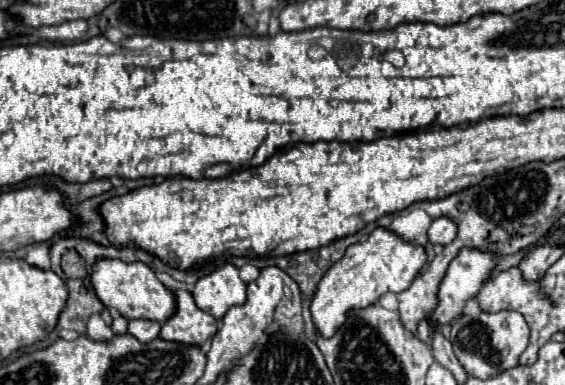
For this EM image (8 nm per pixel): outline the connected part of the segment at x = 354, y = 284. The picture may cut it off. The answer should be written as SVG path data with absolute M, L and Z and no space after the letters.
M375 229L367 241L351 245L345 255L319 281L313 301L309 305L313 327L321 337L333 337L345 325L349 311L369 307L377 303L385 293L405 291L413 283L425 261L427 255L423 247L399 239L389 229Z

